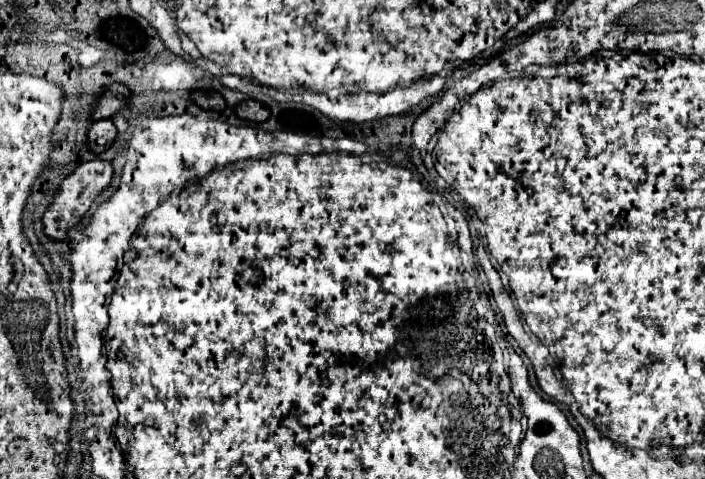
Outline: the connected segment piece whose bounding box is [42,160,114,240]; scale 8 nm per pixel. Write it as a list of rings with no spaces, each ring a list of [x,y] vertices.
[[[92,160],[86,164],[80,164],[60,186],[58,194],[54,196],[52,206],[48,208],[48,212],[44,214],[44,230],[50,238],[54,240],[64,240],[66,238],[66,230],[74,228],[76,224],[82,222],[82,216],[88,212],[88,208],[92,206],[92,202],[110,186],[114,176],[114,168],[110,162],[106,160]]]

